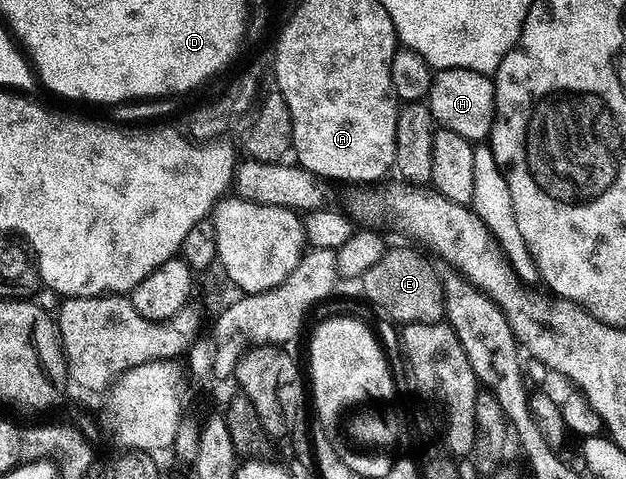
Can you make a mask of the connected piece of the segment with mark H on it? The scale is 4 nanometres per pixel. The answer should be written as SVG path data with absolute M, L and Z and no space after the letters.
M443 67L434 74L431 81L431 89L427 96L427 102L433 122L438 128L459 133L459 137L470 141L488 140L491 129L493 128L493 118L495 117L495 89L493 81L489 75L479 73L475 69L459 69L458 67Z

